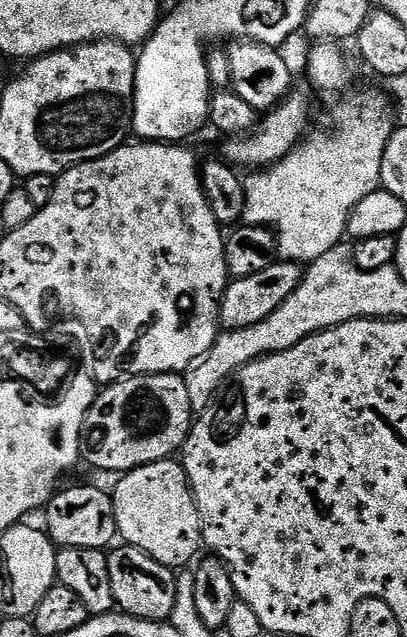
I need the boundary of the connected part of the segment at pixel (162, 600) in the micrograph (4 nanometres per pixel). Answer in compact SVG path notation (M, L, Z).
M112 547L107 552L109 580L113 582L113 596L118 611L128 616L135 616L138 620L170 621L179 589L176 569L161 566L157 558L149 558L149 554L136 548L118 547Z

